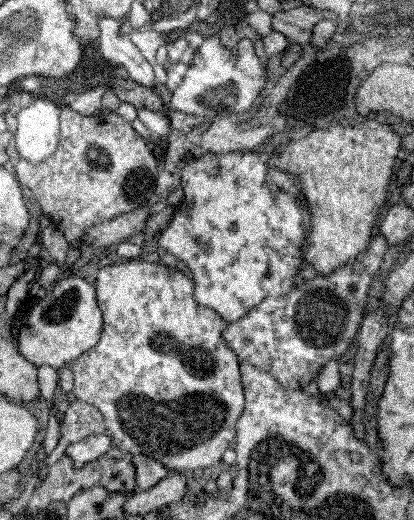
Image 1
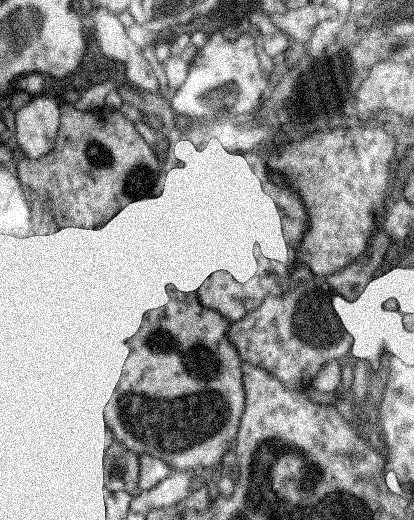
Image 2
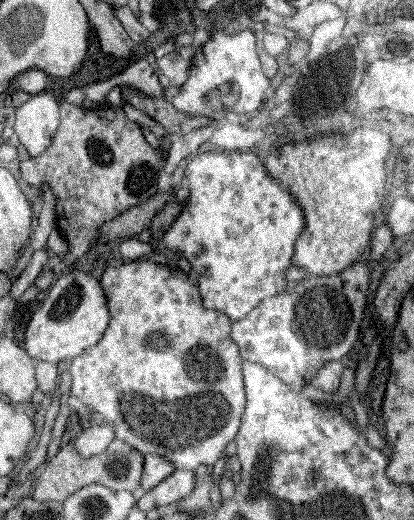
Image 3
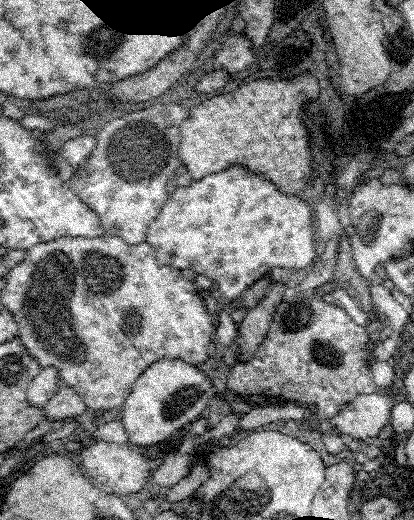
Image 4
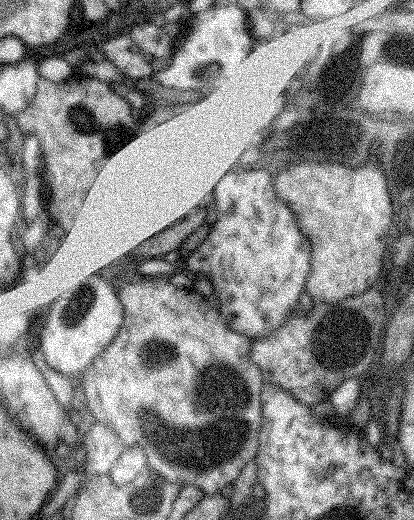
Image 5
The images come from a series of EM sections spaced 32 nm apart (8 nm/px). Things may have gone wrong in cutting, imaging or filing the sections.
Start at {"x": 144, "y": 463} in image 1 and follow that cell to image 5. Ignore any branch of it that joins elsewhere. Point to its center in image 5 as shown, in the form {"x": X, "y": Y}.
{"x": 187, "y": 499}

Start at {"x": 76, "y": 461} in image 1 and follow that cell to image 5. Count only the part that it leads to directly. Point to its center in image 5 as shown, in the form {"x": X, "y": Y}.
{"x": 132, "y": 462}

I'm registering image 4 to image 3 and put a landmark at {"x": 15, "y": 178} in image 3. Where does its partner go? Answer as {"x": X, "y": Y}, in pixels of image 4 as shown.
{"x": 307, "y": 443}

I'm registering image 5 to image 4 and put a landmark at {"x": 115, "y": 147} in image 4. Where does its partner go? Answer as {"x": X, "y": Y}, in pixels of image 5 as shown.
{"x": 345, "y": 361}

